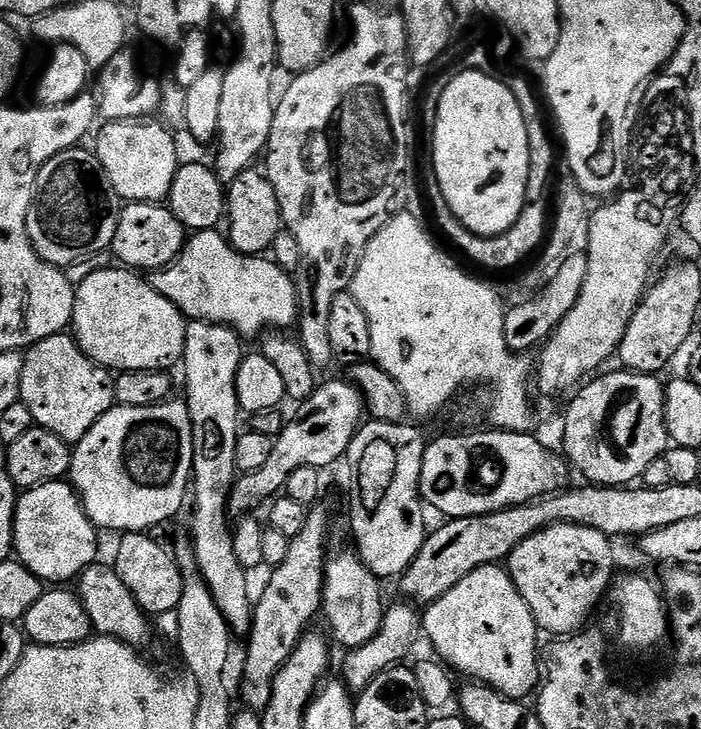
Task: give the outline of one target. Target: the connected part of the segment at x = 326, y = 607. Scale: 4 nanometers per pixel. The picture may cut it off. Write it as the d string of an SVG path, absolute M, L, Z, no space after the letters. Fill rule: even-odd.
M333 551L329 555L324 565L322 616L328 619L328 624L332 627L331 639L336 639L341 644L341 649L362 646L370 642L374 634L378 634L386 607L380 586L381 581L363 564L355 551Z

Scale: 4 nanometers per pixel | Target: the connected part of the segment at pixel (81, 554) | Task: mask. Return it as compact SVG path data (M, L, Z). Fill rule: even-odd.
M64 480L29 488L17 499L12 535L15 559L49 585L60 586L68 582L64 580L75 581L80 573L97 563L97 533L96 525L82 506L80 495Z

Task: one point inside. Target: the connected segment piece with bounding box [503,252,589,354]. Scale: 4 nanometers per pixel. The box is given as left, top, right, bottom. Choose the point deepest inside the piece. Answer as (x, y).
(528, 324)

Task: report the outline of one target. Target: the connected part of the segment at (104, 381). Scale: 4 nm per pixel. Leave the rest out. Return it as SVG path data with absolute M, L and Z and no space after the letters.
M71 335L51 336L42 342L33 344L24 352L20 400L30 410L33 421L39 427L58 434L58 438L62 438L68 444L75 446L88 433L90 426L94 426L94 422L98 422L98 418L102 418L102 414L109 412L116 404L116 395L112 385L113 379L113 373L109 369L95 364L81 350Z

